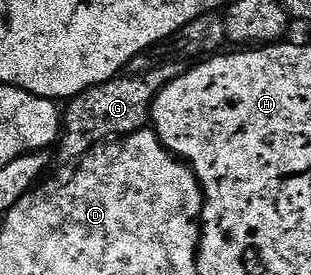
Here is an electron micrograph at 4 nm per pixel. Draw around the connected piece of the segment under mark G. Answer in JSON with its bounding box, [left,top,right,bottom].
[60,69,168,159]

